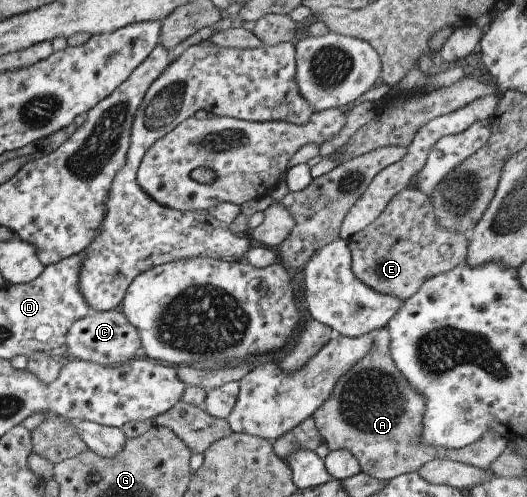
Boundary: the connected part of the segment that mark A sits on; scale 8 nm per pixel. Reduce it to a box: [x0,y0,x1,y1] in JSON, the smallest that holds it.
[313,328,508,480]

